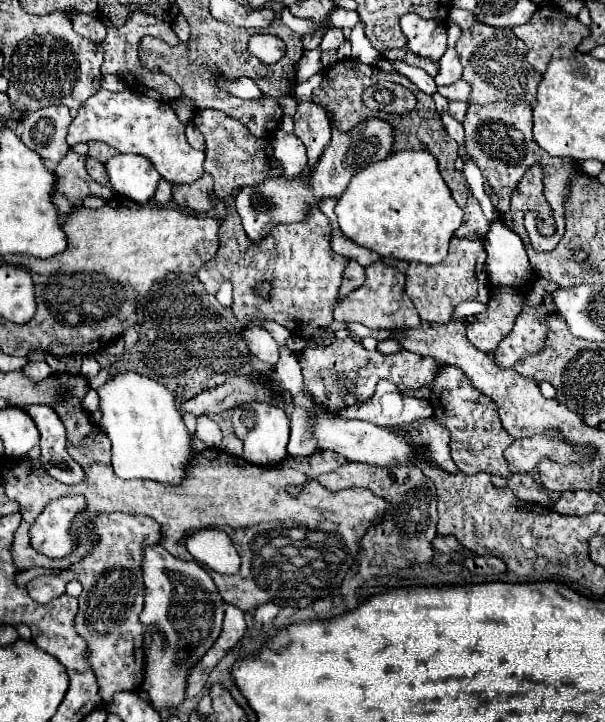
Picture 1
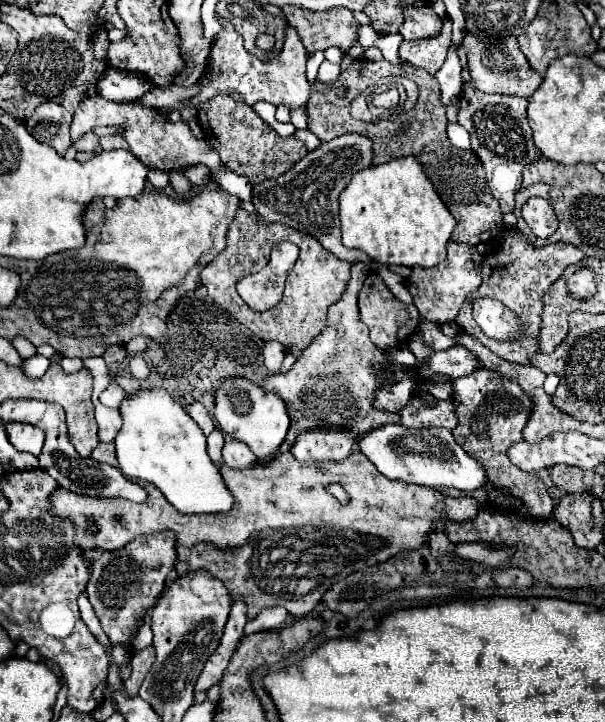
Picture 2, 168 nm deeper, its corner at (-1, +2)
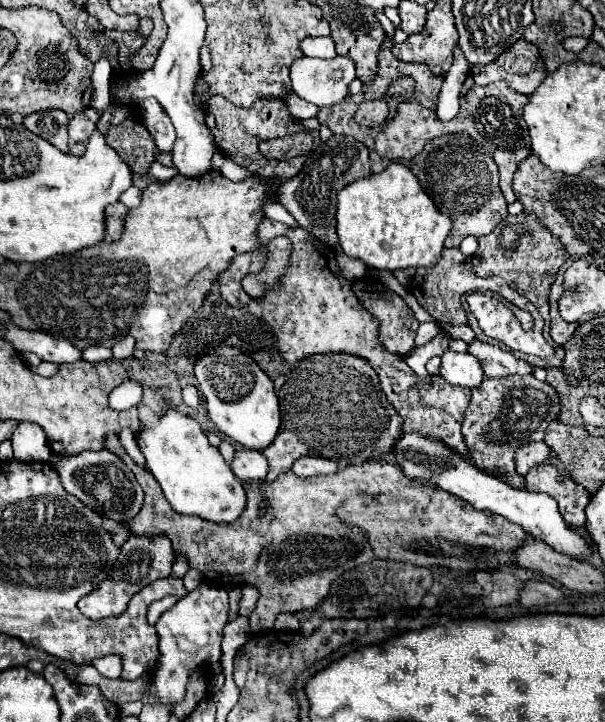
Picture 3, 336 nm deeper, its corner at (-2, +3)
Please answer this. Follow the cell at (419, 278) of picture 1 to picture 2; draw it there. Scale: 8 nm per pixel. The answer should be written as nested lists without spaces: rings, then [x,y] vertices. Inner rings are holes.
[[[449,240],[447,258],[441,264],[433,268],[413,268],[411,276],[407,278],[407,288],[419,314],[435,324],[451,322],[459,314],[463,302],[481,286],[481,260],[483,256],[475,250],[475,246]]]

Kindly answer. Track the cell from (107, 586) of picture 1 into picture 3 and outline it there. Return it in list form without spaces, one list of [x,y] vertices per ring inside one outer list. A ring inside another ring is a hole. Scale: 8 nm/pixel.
[[[158,535],[158,537],[130,537],[124,545],[122,545],[122,569],[120,569],[120,577],[110,577],[106,581],[100,583],[100,587],[96,591],[92,591],[90,595],[82,597],[78,603],[78,609],[92,621],[102,621],[106,617],[112,615],[120,615],[128,601],[132,599],[132,595],[136,595],[142,587],[150,585],[156,579],[164,579],[172,573],[172,565],[174,565],[176,553],[172,549],[170,539],[166,539],[166,535]]]

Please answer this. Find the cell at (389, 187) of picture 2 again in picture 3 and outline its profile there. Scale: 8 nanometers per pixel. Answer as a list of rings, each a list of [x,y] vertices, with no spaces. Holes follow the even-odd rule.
[[[390,163],[382,173],[354,181],[338,193],[336,233],[340,247],[348,257],[360,259],[372,269],[396,271],[436,265],[450,225],[450,219],[436,209],[404,163]]]

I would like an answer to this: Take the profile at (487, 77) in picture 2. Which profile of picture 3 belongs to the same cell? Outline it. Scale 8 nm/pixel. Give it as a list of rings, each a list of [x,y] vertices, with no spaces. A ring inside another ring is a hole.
[[[518,39],[508,51],[504,51],[494,63],[478,67],[478,73],[470,73],[476,85],[488,85],[496,81],[508,81],[512,89],[532,95],[534,89],[546,79],[546,67],[538,47]]]

